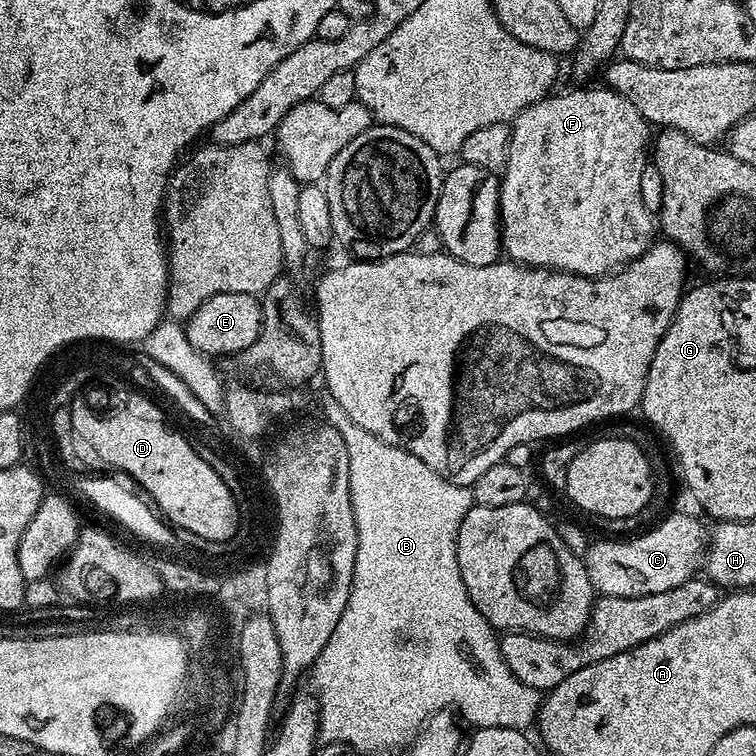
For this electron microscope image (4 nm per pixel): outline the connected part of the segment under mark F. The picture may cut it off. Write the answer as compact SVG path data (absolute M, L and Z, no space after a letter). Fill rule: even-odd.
M590 86L576 87L578 88L574 89L573 92L564 92L561 96L556 96L557 94L545 96L543 100L534 102L530 107L522 109L522 111L516 115L516 119L511 121L510 135L508 137L508 157L506 158L502 169L502 175L500 176L500 243L502 245L503 255L507 257L509 261L533 268L552 268L555 272L570 272L574 276L599 278L605 274L611 273L613 270L619 269L621 266L631 265L632 261L638 259L638 257L653 243L652 224L654 228L654 216L653 213L652 216L648 213L648 208L644 205L644 167L649 167L650 164L650 132L648 136L650 125L642 114L638 114L638 110L631 102L626 98L622 98L612 88L607 86L599 86L600 88L586 88Z

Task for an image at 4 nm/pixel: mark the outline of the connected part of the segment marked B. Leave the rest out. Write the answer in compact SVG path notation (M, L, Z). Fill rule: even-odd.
M321 395L320 408L324 411L323 419L332 424L342 434L342 442L346 442L346 454L350 458L350 502L354 510L354 522L356 523L356 561L354 562L354 578L350 598L346 602L346 610L342 610L342 618L338 618L338 626L334 626L334 634L330 634L330 642L322 646L322 654L312 663L310 676L312 675L311 691L316 697L316 704L320 707L320 731L319 739L328 744L349 744L352 748L361 748L364 752L388 752L391 748L403 749L416 739L420 730L428 723L428 720L436 713L451 710L465 725L472 724L477 728L518 728L528 730L537 723L542 703L541 693L535 688L526 686L526 682L518 682L514 674L510 674L510 666L500 653L500 642L497 633L491 624L482 618L482 614L470 602L470 594L466 594L466 582L462 582L462 574L458 570L458 558L456 557L456 539L462 518L474 506L471 487L455 484L430 470L422 458L414 458L405 448L394 446L374 434L370 430L362 430L358 422L354 422L334 402L330 395Z

